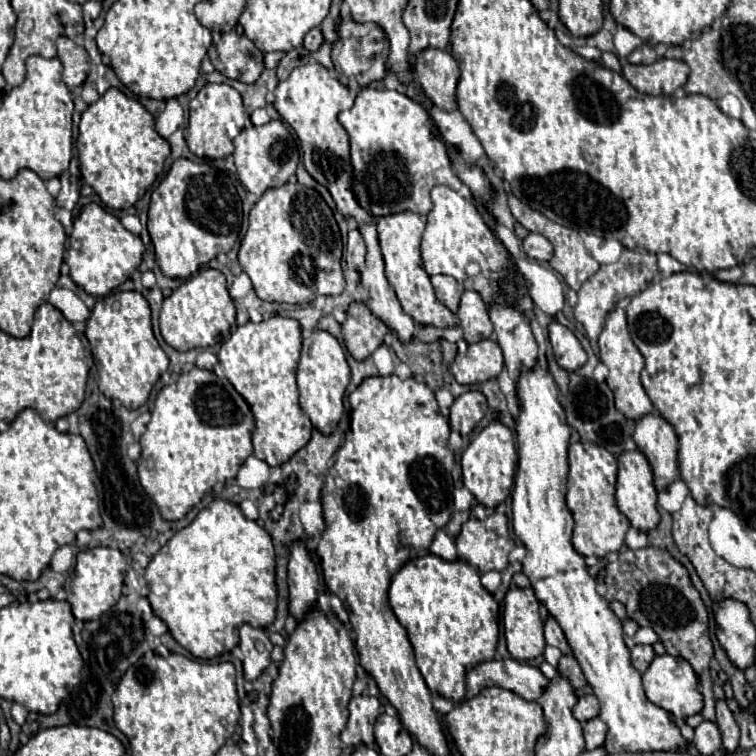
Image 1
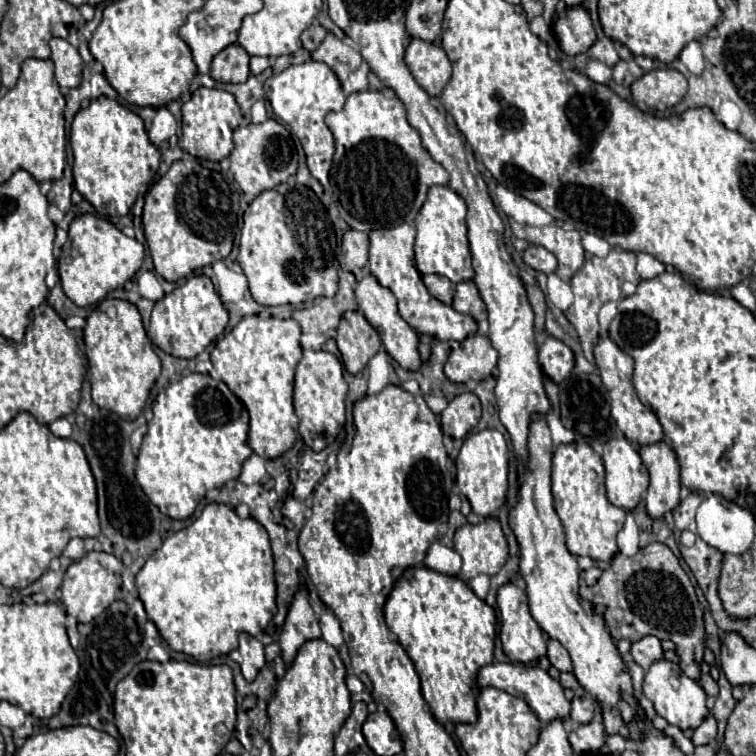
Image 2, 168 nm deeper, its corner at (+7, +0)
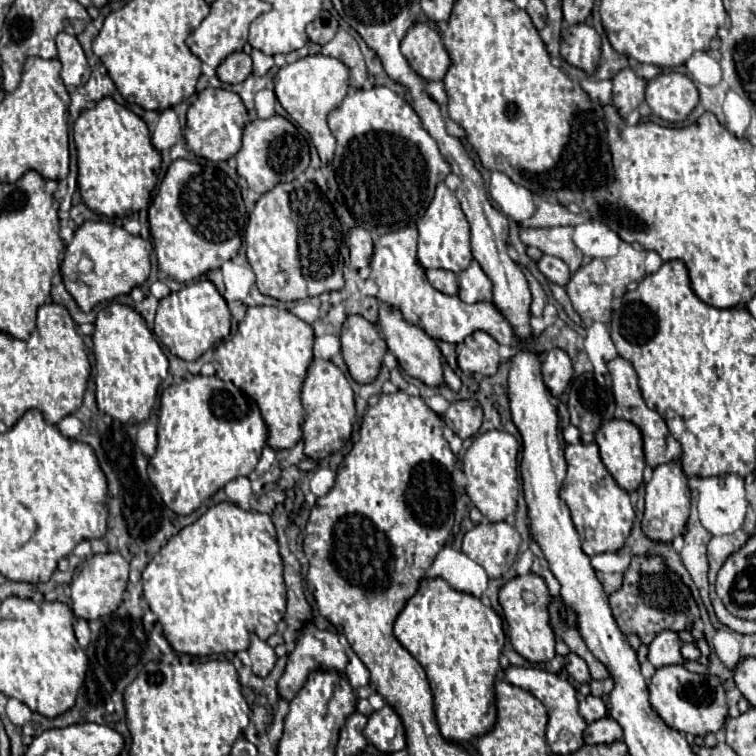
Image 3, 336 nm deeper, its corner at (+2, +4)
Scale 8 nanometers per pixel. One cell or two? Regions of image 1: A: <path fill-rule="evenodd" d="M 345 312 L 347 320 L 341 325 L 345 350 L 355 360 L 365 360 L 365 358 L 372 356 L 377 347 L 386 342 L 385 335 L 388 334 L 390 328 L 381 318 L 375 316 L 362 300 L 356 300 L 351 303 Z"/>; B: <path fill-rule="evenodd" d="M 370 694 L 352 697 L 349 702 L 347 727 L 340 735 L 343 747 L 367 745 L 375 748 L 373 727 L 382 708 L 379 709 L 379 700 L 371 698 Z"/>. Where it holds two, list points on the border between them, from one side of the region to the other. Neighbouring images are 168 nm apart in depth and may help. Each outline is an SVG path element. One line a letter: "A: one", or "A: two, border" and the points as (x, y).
A: one
B: one

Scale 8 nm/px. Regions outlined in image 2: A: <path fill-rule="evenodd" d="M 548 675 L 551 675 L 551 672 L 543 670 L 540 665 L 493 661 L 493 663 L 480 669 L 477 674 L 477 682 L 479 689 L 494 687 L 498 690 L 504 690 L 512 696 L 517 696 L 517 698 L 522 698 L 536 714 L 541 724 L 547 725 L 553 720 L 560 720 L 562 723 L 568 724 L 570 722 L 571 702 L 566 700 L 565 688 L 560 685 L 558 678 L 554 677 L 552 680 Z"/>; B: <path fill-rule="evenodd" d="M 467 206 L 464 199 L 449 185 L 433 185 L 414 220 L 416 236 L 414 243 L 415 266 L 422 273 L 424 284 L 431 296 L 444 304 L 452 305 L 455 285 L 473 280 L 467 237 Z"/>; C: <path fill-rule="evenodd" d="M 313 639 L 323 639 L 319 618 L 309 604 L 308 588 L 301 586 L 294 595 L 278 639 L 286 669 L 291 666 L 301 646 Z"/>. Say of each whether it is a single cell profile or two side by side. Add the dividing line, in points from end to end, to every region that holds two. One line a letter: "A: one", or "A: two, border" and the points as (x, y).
A: one
B: two, border (423, 275), (438, 273), (447, 277), (454, 285)
C: one

